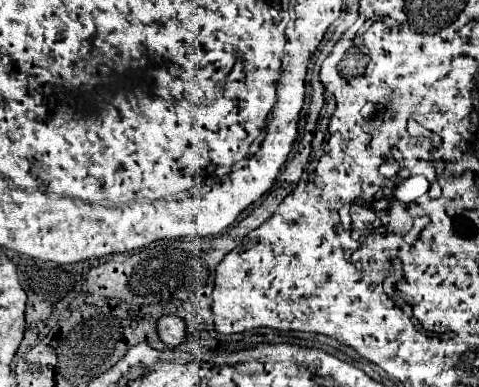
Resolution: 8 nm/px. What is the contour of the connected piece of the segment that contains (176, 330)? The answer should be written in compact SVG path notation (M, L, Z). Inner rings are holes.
M165 315L157 321L157 335L167 347L179 347L185 337L185 323L175 315Z

